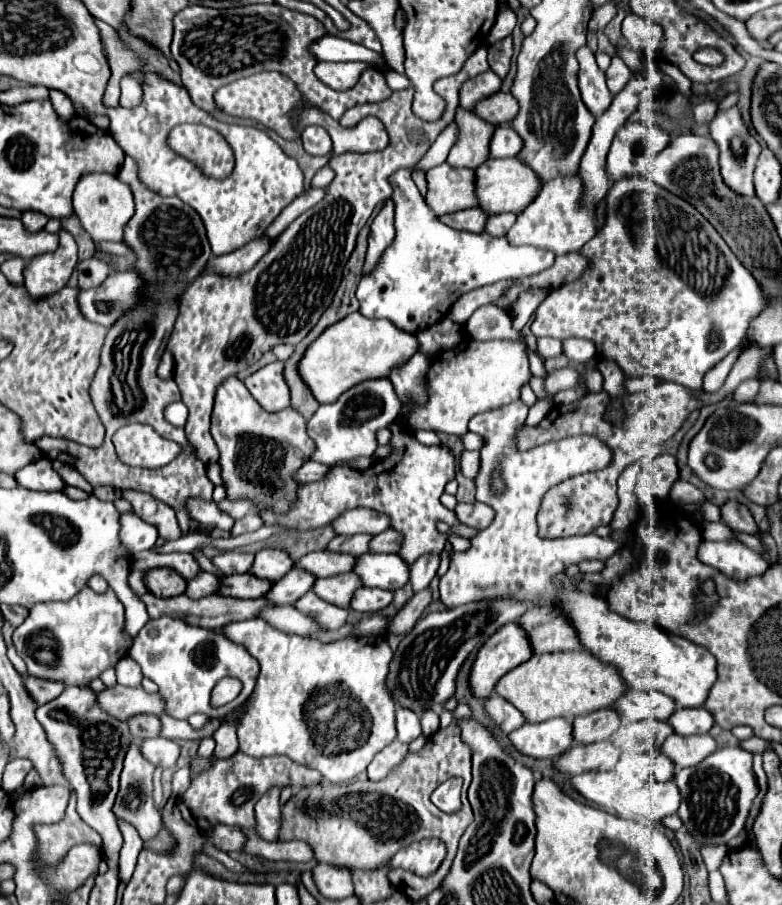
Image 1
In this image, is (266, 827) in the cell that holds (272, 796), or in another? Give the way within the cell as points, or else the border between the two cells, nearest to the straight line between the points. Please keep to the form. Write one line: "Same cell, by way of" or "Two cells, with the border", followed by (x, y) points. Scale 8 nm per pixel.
Same cell, by way of (264, 821)

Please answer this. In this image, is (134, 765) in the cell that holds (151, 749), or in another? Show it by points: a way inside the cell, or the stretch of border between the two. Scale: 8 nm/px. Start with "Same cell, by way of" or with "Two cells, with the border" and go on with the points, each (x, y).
Two cells, with the border (139, 742), (141, 754), (149, 762), (151, 762), (151, 764), (154, 764), (156, 767)

